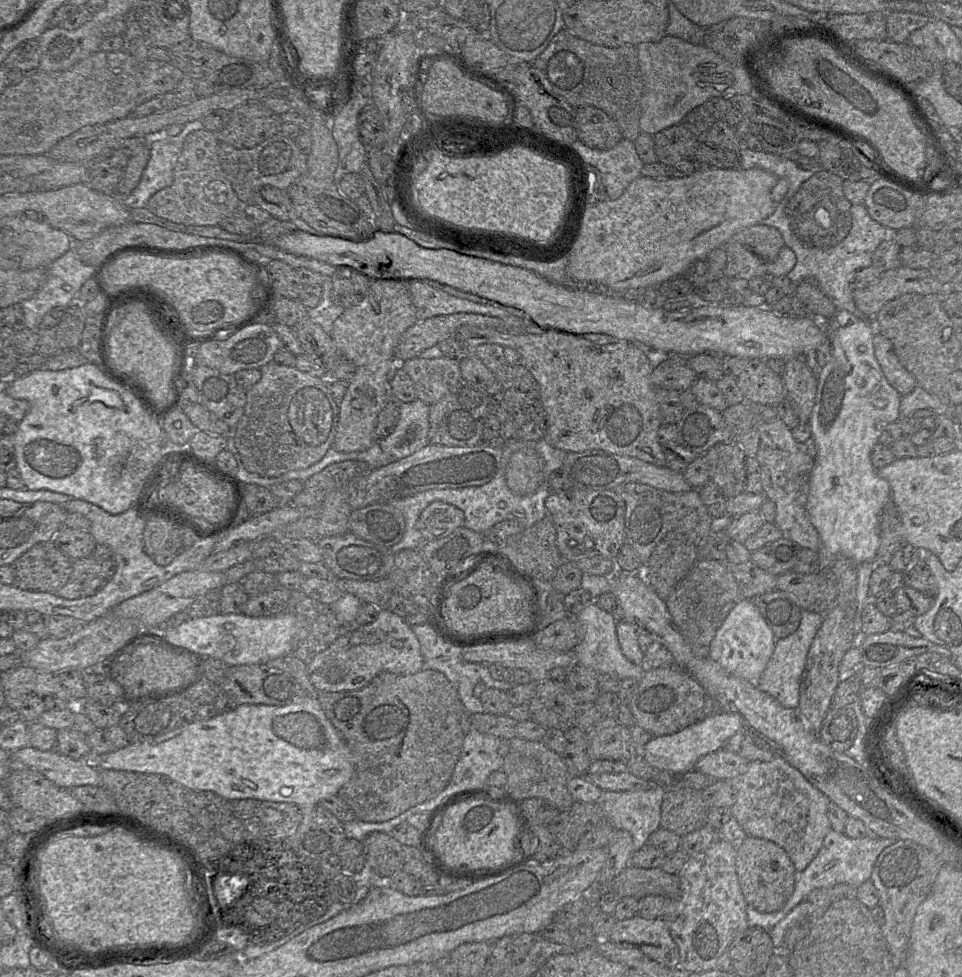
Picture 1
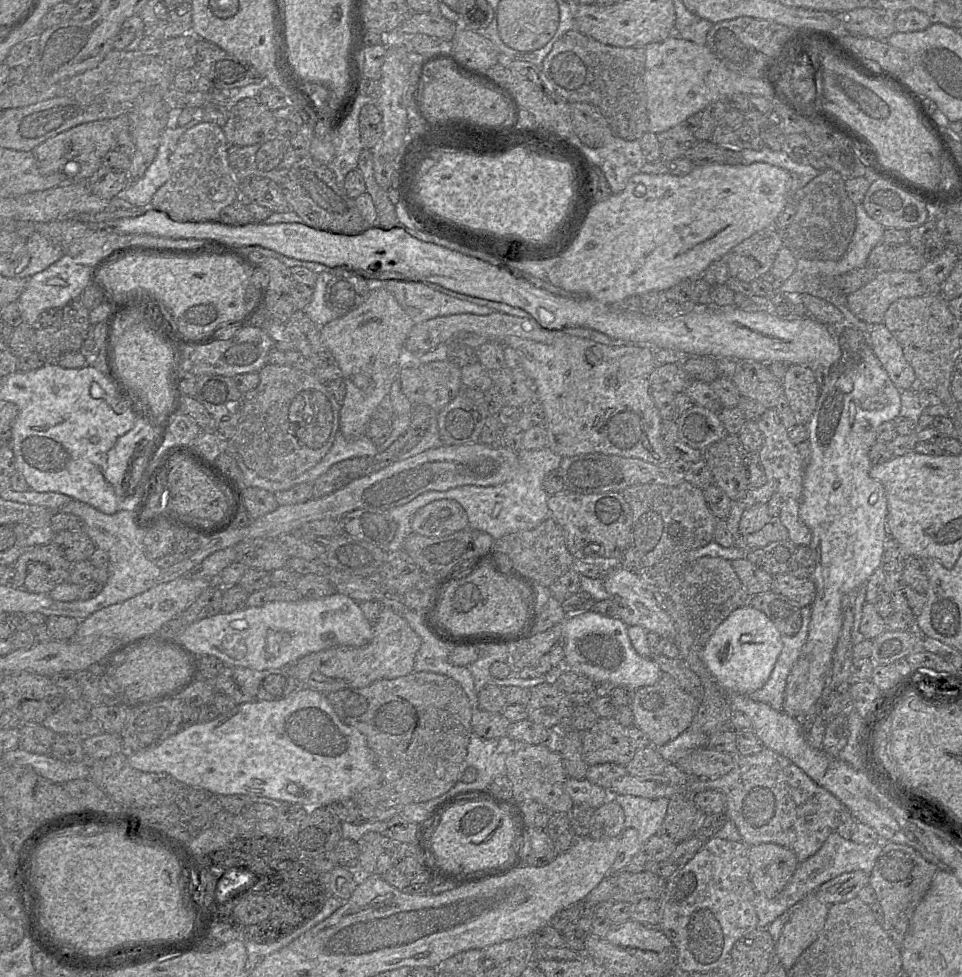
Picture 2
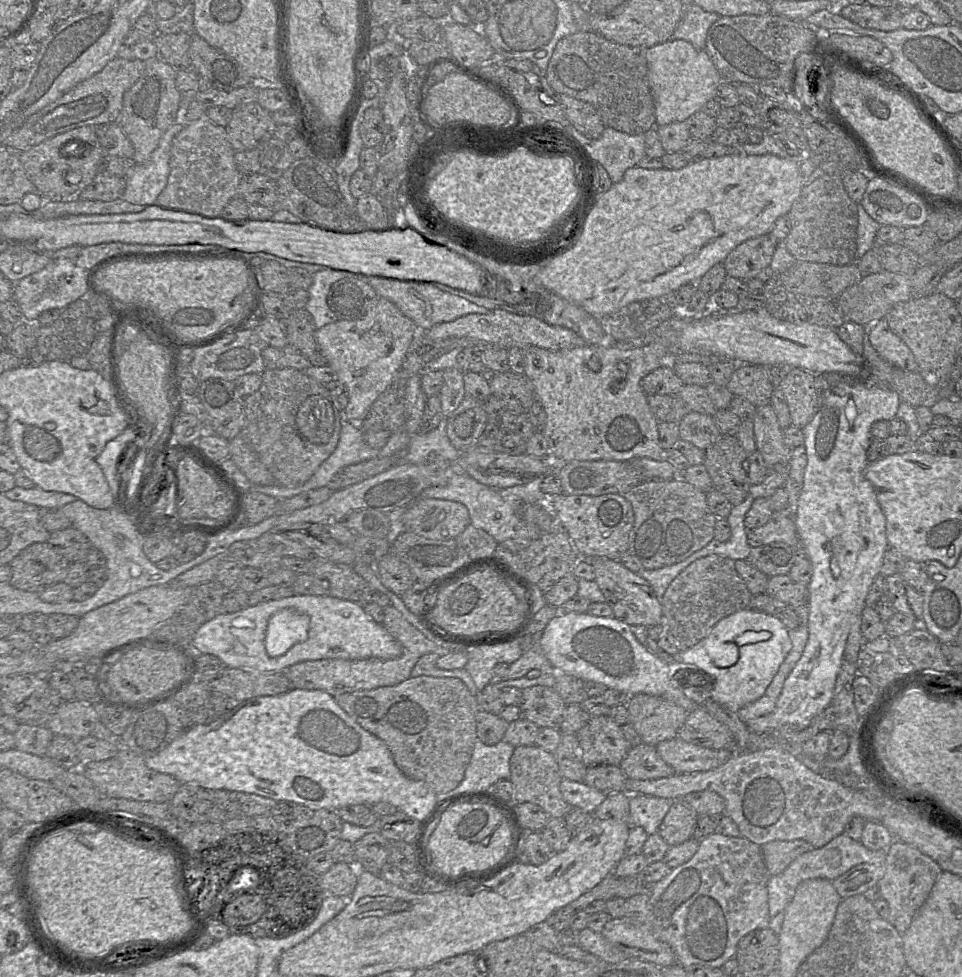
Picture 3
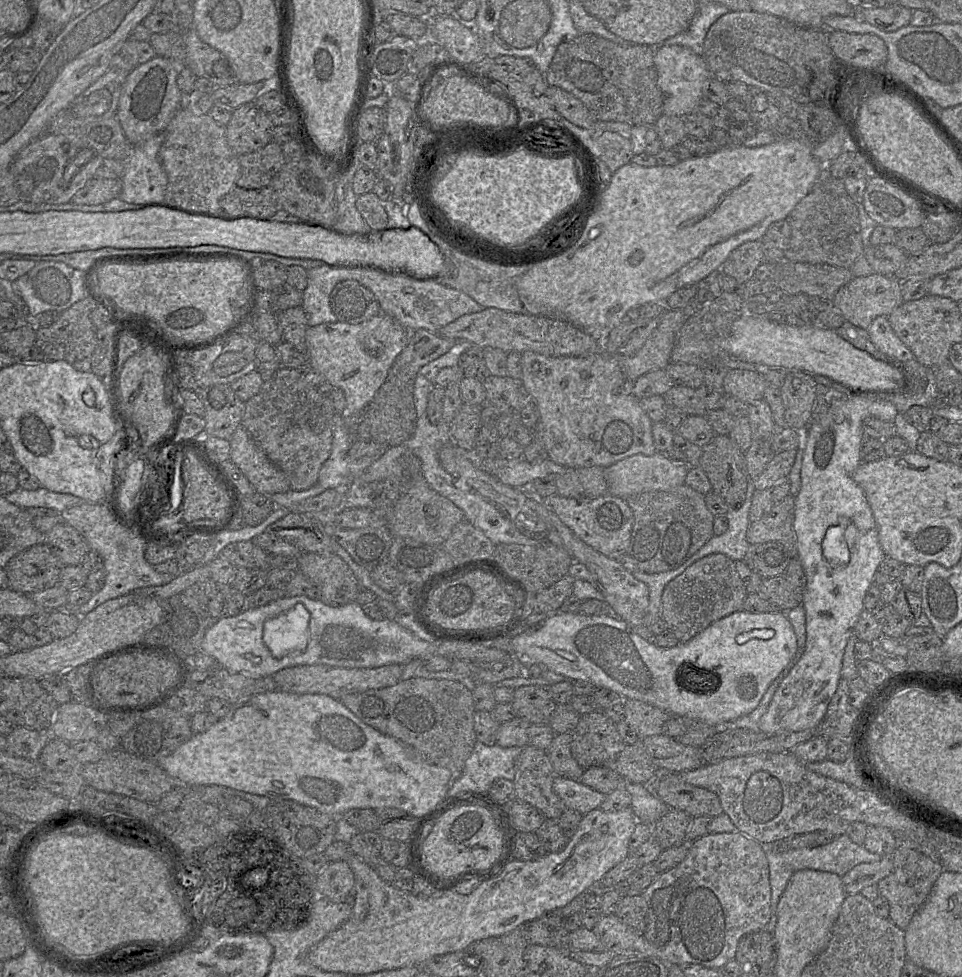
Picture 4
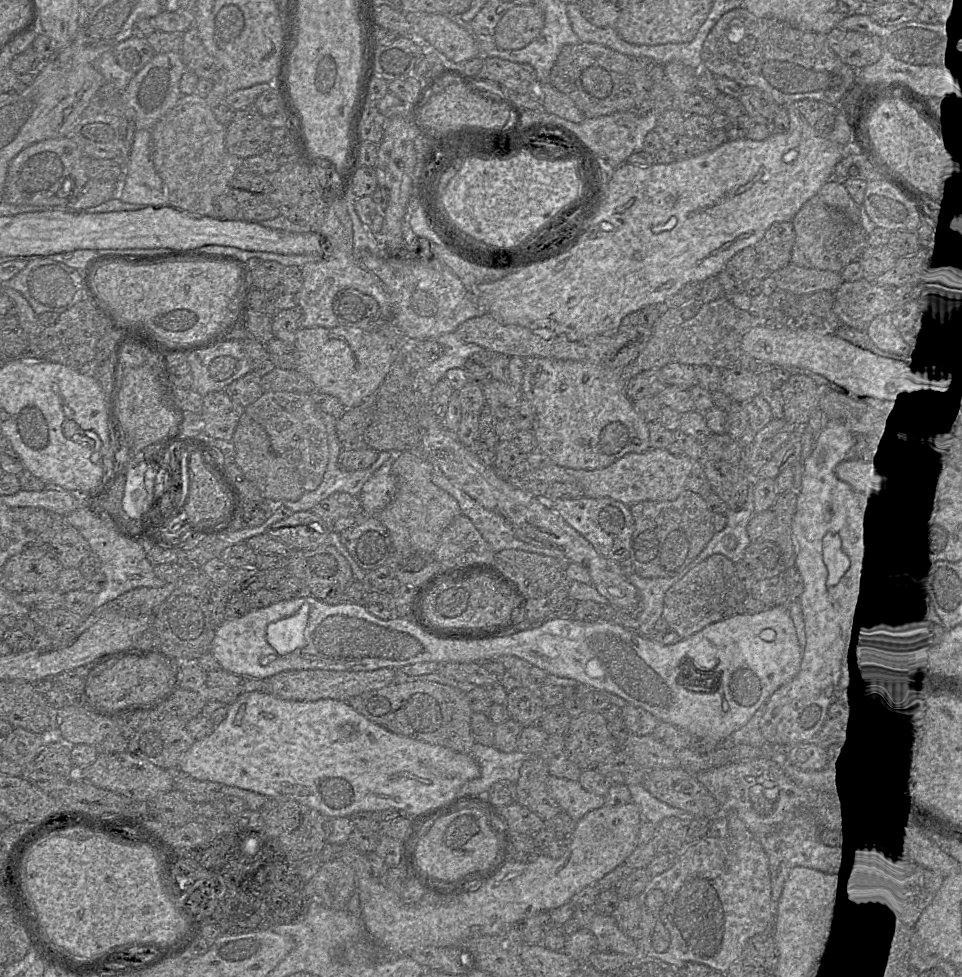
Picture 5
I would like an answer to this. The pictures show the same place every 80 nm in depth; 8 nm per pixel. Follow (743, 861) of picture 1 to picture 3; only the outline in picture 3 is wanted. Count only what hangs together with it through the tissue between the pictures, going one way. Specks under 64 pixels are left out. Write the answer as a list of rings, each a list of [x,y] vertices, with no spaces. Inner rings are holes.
[[[802,839],[775,840],[761,846],[762,856],[770,876],[782,873],[801,854],[815,849]]]

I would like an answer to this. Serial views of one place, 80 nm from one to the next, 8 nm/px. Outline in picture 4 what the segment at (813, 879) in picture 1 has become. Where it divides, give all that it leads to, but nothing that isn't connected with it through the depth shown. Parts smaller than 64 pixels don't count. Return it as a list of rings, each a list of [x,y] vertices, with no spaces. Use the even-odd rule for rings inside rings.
[[[846,834],[836,837],[828,844],[815,848],[799,848],[778,851],[777,845],[773,844],[773,842],[761,845],[766,854],[769,866],[769,882],[771,887],[770,905],[772,914],[776,913],[780,897],[783,894],[789,879],[796,871],[811,869],[836,874],[842,877],[856,865],[878,862],[883,858],[878,854],[869,852],[863,847],[863,845],[855,844]]]

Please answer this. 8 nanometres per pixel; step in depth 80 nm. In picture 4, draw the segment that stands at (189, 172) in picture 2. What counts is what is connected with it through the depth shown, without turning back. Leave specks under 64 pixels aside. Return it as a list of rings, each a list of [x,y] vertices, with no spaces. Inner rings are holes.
[[[187,100],[187,103],[180,108],[174,117],[170,120],[164,130],[165,139],[160,148],[160,161],[168,177],[168,184],[165,191],[164,203],[159,205],[167,205],[189,213],[198,213],[201,215],[217,216],[217,210],[220,200],[234,188],[234,185],[241,174],[241,165],[239,163],[239,155],[237,155],[229,146],[226,139],[225,127],[215,122],[208,114],[202,114],[194,111],[192,100]]]

